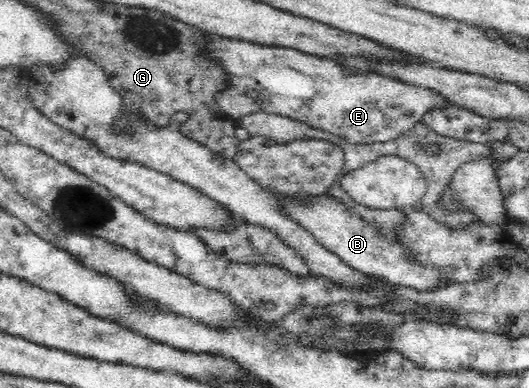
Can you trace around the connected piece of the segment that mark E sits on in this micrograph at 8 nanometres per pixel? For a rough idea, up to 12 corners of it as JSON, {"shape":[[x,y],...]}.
{"shape":[[211,36],[235,121],[349,144],[400,137],[441,93],[334,59]]}

